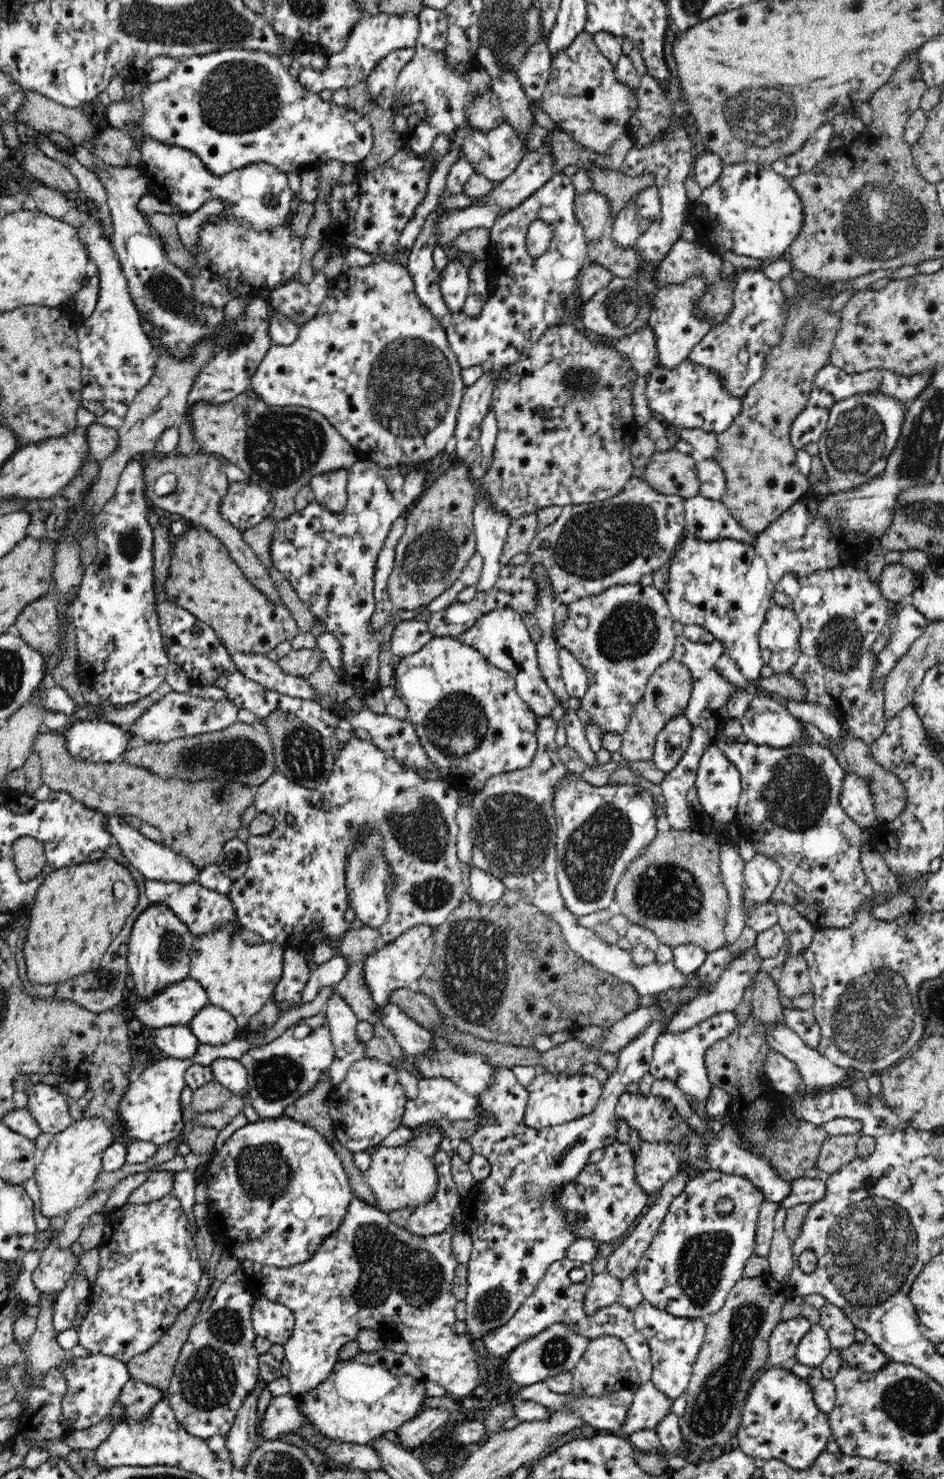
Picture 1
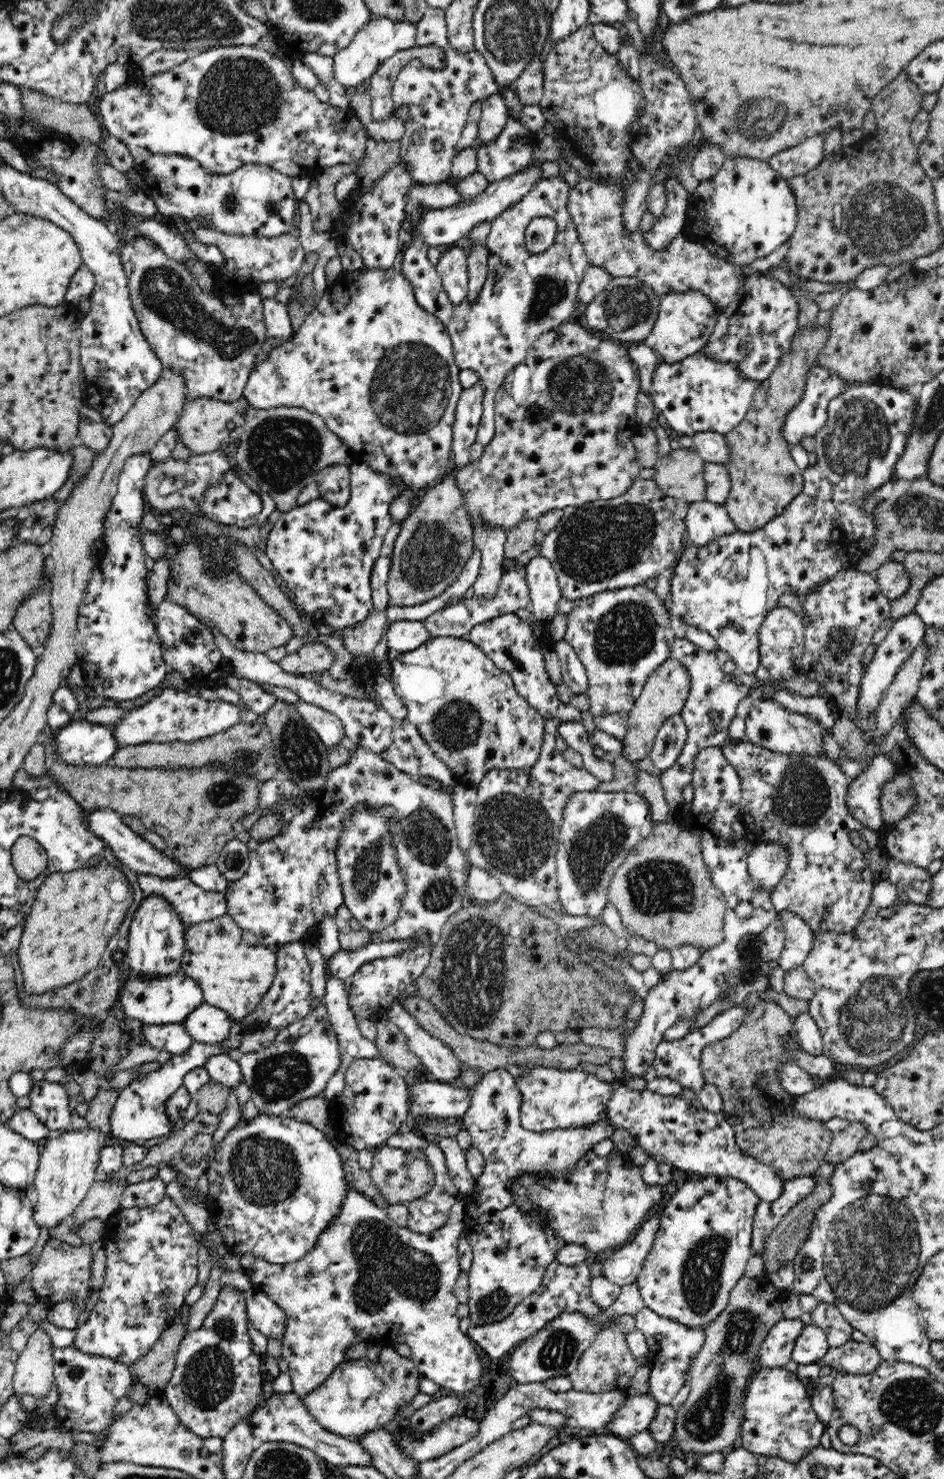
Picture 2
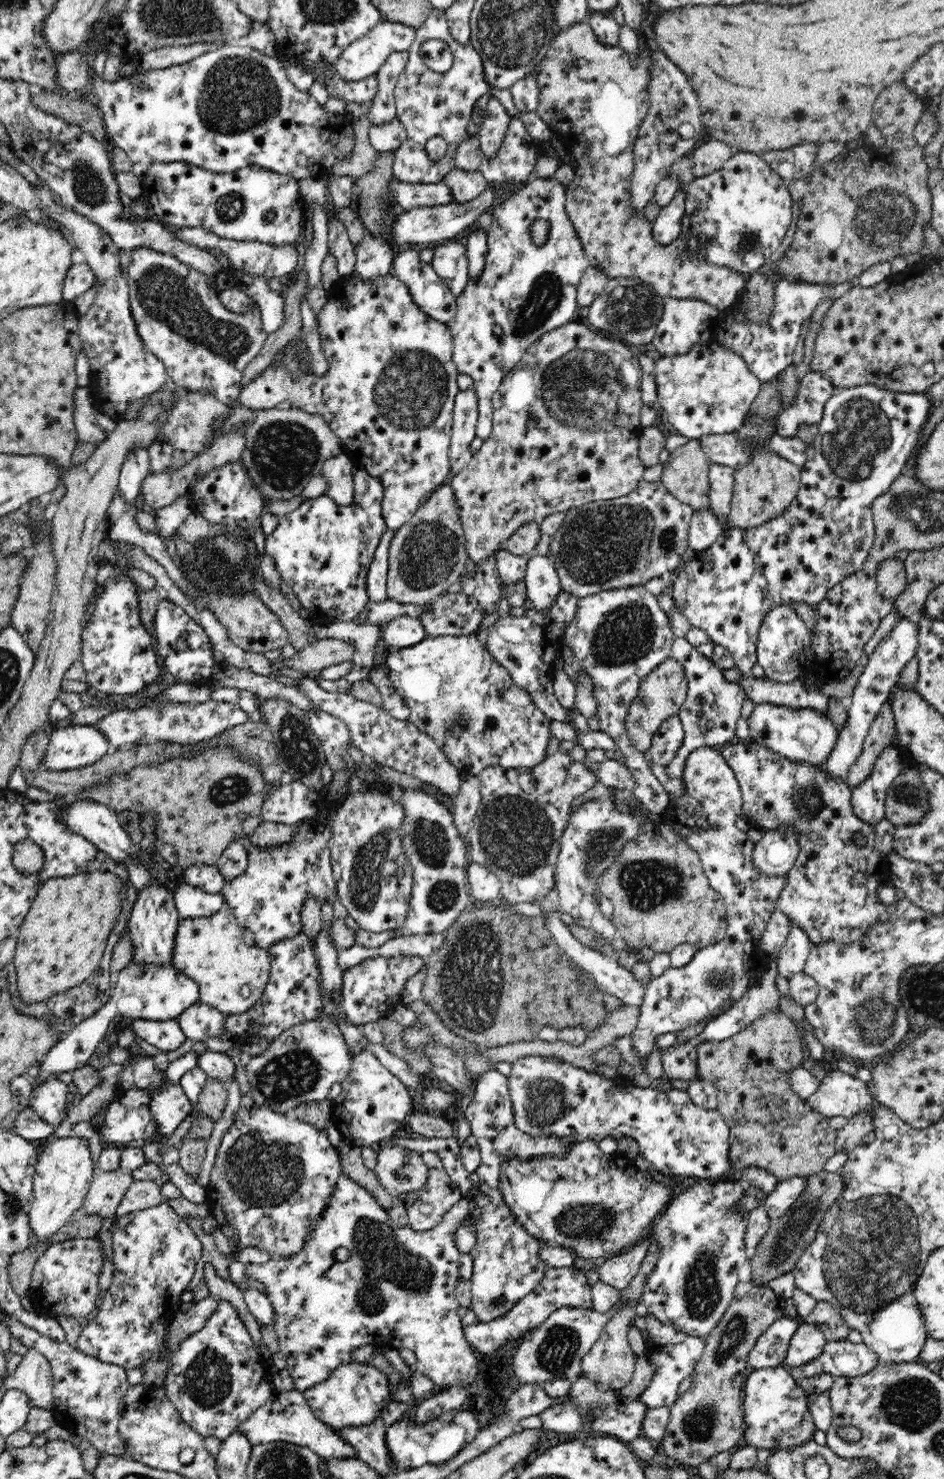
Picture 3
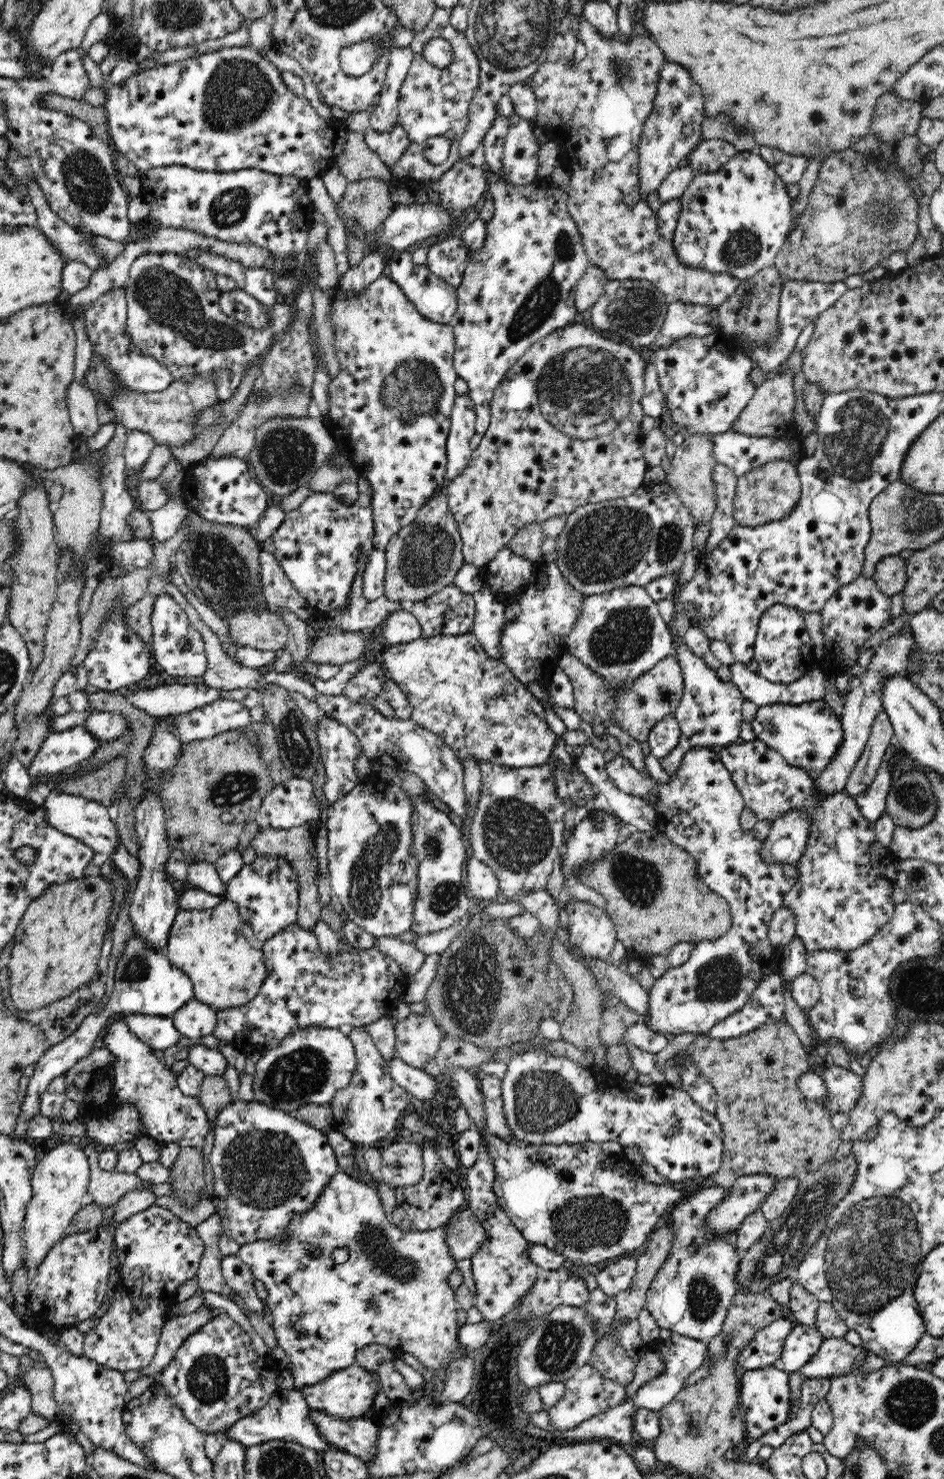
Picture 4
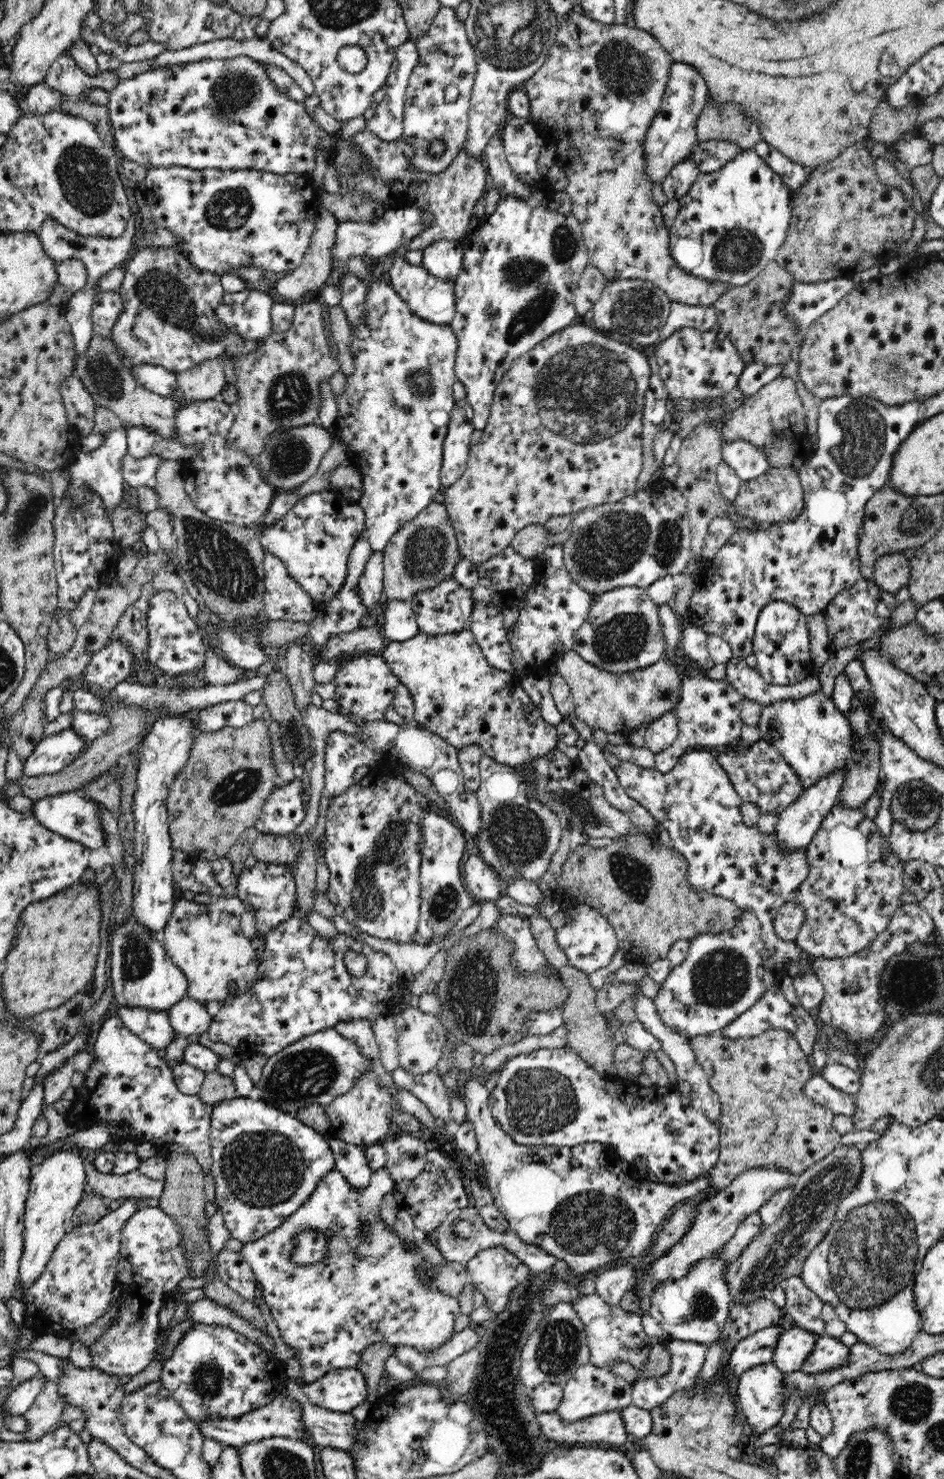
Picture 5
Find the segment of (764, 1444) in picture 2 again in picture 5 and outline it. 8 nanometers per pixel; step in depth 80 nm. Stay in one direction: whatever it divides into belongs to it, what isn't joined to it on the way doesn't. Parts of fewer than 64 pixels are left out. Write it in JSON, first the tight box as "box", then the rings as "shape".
{"box":[733,1361,784,1435],"shape":[[[773,1361],[753,1366],[745,1370],[733,1385],[733,1393],[738,1398],[737,1408],[745,1415],[748,1431],[754,1435],[763,1433],[778,1424],[784,1406],[782,1406],[783,1372]]]}

